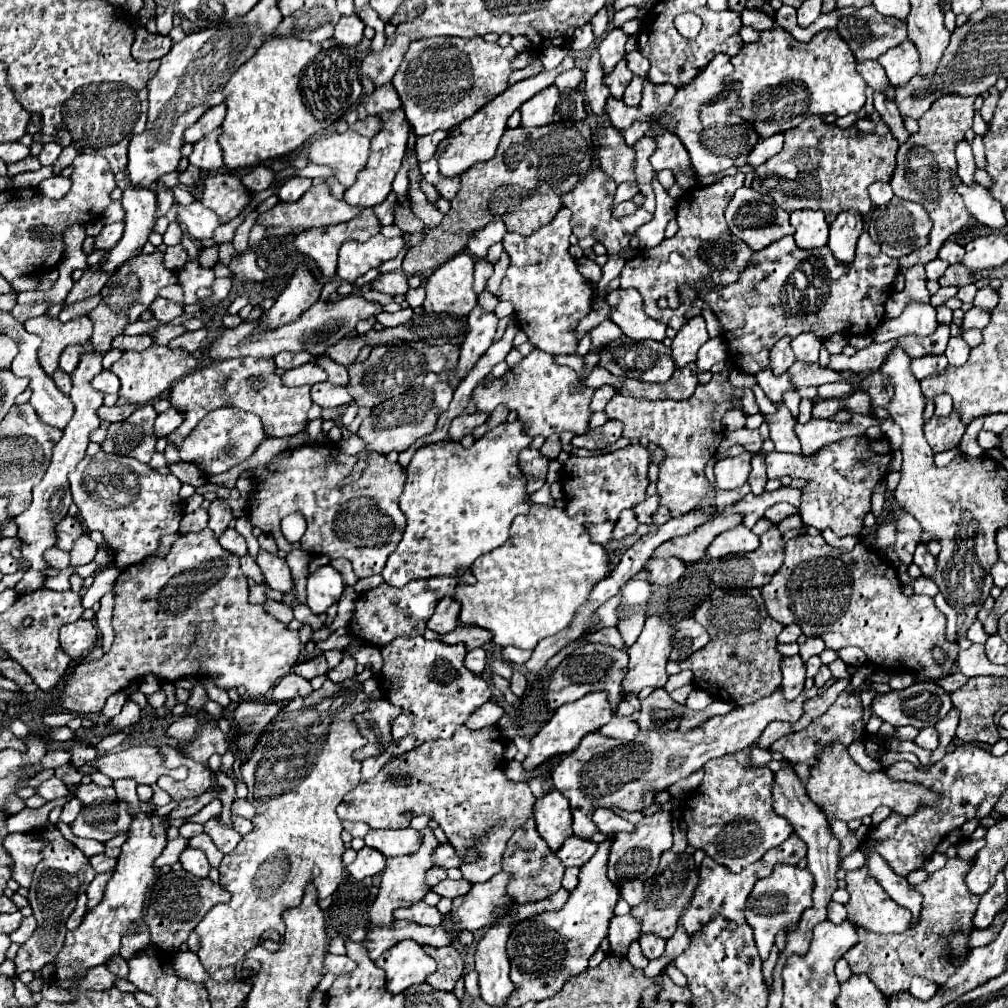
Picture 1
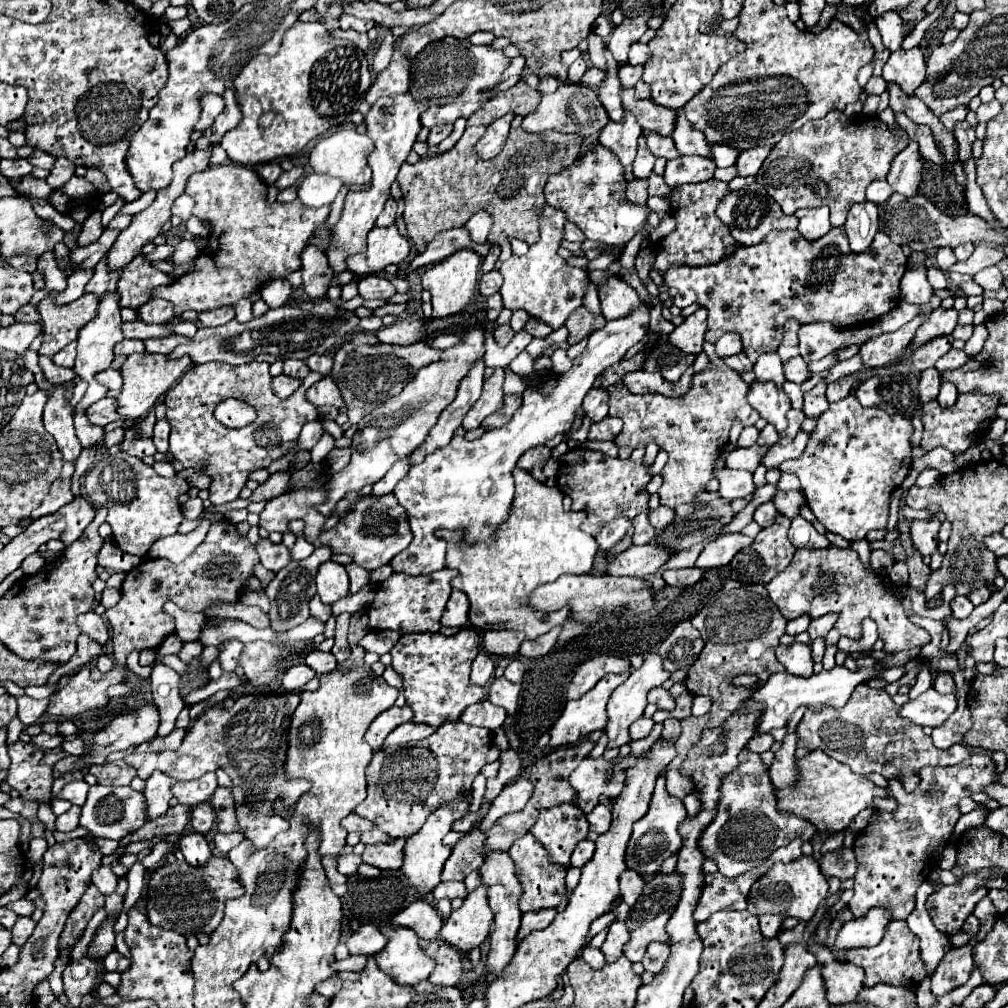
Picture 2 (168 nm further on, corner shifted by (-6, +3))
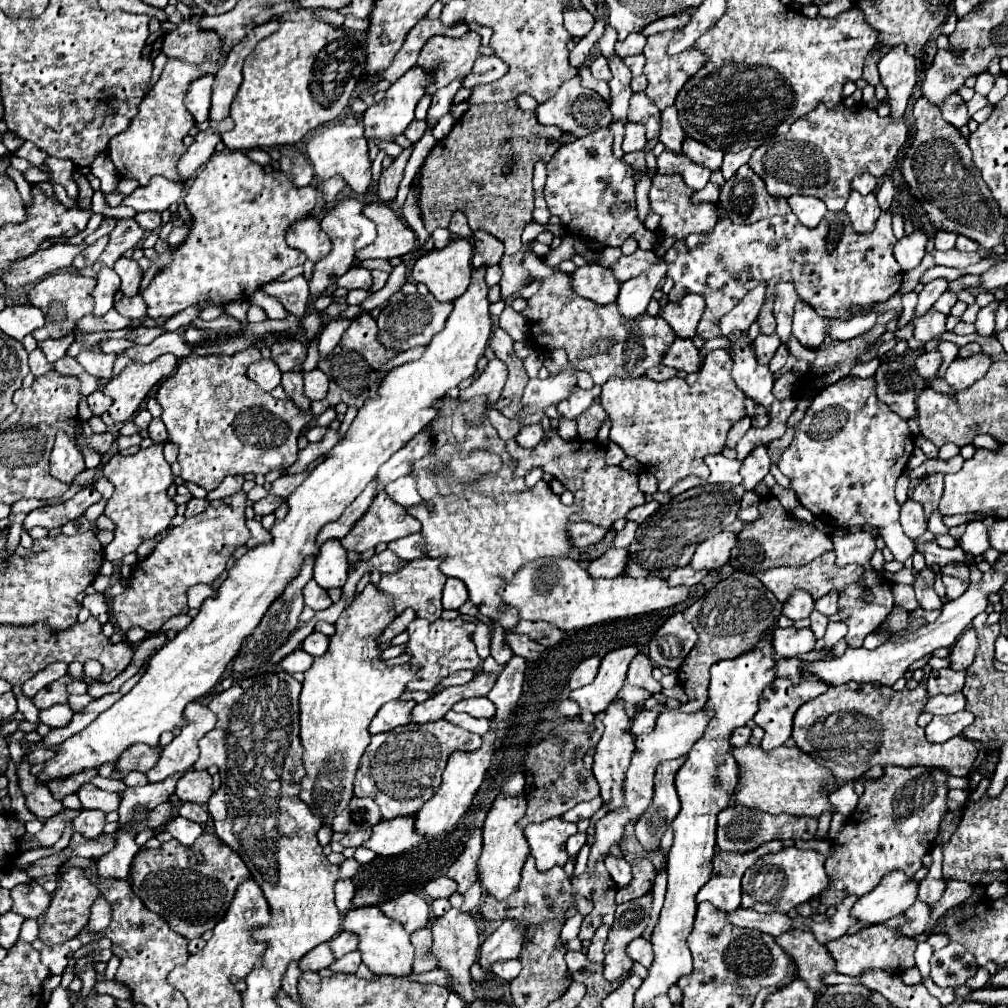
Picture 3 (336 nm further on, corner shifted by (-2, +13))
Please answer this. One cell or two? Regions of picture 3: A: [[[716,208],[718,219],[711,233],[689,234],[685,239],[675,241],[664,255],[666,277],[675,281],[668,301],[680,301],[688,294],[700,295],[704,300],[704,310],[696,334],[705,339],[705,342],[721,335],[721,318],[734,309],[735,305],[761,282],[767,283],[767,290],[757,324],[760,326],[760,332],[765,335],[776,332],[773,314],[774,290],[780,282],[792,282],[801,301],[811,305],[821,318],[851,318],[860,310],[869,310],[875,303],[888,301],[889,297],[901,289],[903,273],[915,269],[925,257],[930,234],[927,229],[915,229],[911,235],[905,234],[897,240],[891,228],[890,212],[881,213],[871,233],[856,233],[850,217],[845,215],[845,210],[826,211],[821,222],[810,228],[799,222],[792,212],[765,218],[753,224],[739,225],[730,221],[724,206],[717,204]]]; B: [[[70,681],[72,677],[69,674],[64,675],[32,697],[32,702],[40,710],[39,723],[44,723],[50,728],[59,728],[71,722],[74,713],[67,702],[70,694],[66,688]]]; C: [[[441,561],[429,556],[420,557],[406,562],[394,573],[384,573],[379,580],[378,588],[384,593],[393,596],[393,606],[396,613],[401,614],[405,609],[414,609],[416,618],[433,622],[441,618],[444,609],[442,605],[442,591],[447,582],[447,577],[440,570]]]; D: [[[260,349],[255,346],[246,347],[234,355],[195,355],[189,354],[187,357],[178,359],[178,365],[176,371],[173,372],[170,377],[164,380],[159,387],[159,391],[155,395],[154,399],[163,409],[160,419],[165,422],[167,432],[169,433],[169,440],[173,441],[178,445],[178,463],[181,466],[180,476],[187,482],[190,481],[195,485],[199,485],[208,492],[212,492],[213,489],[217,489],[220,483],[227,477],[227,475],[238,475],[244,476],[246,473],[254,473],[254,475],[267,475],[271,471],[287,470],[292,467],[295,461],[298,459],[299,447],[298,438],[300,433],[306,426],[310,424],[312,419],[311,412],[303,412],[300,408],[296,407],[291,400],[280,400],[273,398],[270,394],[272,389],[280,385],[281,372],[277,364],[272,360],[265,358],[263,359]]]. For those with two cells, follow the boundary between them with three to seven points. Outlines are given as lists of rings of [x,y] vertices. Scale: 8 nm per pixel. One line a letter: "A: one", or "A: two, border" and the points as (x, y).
A: two, border (897, 240), (892, 247), (892, 254), (903, 272)
B: two, border (67, 703), (55, 704), (40, 710)
C: one
D: two, border (262, 358), (253, 361), (246, 368), (245, 374), (258, 386), (269, 392)

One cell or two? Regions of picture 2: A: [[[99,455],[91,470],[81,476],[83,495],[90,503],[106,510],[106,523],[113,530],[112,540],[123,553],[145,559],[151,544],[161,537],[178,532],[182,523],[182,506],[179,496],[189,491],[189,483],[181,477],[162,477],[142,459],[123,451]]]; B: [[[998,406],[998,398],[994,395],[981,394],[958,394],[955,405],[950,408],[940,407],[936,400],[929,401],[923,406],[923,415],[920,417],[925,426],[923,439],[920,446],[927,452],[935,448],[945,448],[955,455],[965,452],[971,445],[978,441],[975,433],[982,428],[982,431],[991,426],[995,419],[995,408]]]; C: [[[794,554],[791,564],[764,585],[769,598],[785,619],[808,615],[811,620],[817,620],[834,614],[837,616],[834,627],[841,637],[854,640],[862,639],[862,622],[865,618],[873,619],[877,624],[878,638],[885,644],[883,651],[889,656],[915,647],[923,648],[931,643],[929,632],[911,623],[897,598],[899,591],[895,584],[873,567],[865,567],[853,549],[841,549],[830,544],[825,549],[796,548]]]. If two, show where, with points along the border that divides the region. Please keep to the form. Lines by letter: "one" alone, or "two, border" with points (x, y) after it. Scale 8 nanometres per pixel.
A: one
B: one
C: one

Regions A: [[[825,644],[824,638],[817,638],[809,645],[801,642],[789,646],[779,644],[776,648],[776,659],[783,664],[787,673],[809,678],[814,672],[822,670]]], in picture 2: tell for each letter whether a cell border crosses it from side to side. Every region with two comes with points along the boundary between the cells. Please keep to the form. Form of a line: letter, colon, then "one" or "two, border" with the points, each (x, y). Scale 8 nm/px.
A: two, border (810, 644), (811, 658), (814, 671)

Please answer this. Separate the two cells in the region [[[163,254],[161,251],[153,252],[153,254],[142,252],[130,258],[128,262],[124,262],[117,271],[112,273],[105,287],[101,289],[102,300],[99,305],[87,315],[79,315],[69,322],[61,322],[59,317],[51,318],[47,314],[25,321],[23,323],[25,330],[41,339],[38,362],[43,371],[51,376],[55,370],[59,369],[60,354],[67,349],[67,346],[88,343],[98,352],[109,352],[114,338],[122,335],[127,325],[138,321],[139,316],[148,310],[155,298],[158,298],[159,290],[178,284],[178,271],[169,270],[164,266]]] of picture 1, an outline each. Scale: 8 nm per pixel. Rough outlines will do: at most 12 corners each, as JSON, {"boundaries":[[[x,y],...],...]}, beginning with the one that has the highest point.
{"boundaries":[[[161,251],[138,253],[112,273],[87,314],[92,349],[114,338],[178,284]],[[44,314],[23,323],[40,337],[38,362],[52,375],[67,346],[90,343],[87,315],[61,322]]]}

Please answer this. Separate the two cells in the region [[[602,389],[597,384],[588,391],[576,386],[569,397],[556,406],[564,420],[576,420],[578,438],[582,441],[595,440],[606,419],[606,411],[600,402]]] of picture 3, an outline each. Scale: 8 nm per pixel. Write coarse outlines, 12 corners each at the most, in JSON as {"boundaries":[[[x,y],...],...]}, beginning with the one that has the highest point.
{"boundaries":[[[602,386],[573,388],[557,405],[564,420],[577,420],[594,401]],[[600,400],[577,417],[578,438],[592,441],[606,419]]]}

